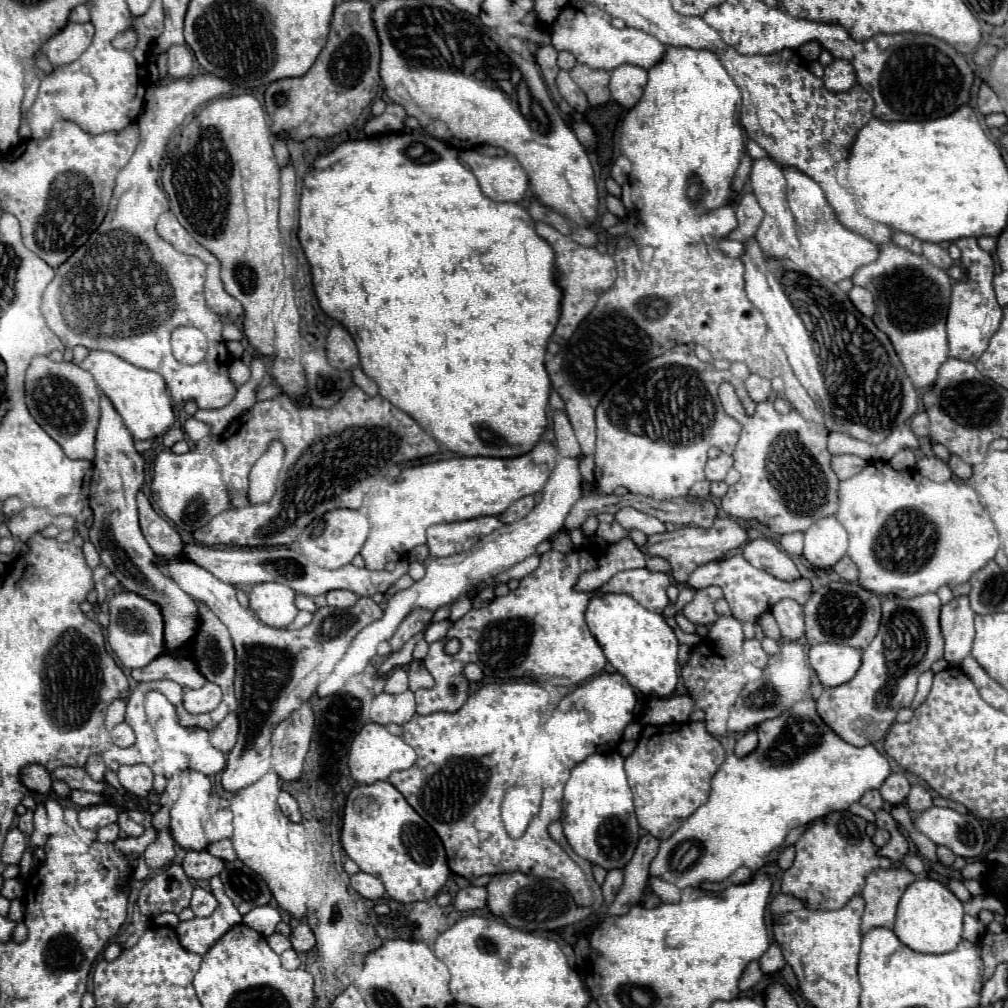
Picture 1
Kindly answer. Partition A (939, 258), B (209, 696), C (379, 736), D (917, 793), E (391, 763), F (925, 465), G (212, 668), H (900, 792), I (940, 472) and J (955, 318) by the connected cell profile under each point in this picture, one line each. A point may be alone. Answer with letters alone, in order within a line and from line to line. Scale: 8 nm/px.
A
B
C E
D
F I
G
H
J

